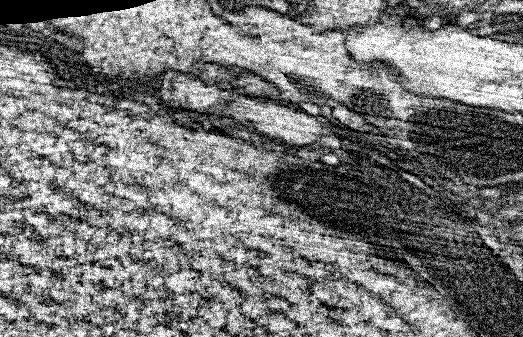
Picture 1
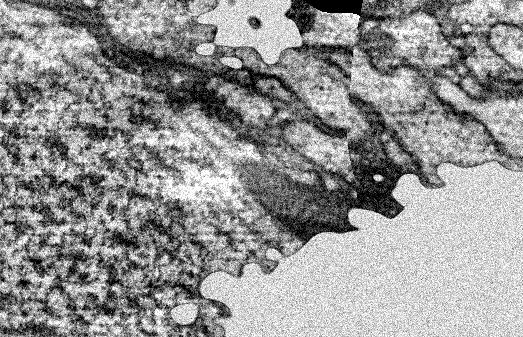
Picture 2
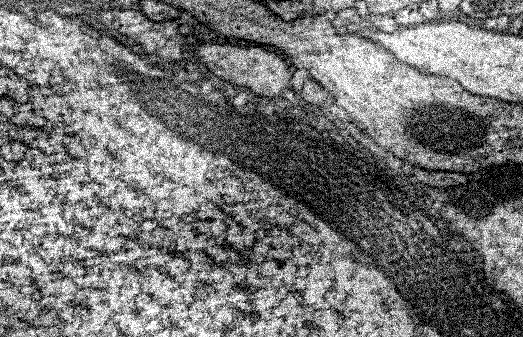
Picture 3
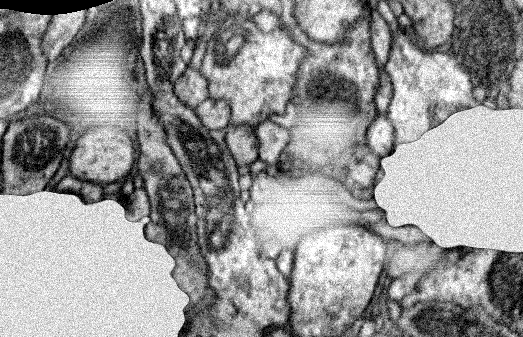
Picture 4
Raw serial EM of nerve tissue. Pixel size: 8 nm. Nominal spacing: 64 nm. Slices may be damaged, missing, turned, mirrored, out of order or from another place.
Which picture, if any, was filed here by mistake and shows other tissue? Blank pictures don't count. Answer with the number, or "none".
4

